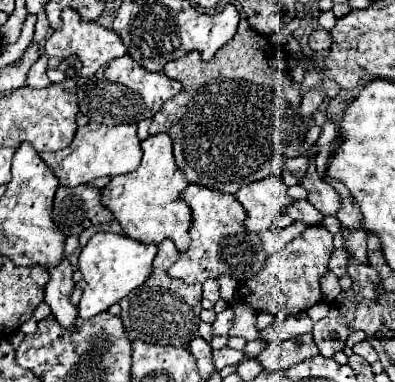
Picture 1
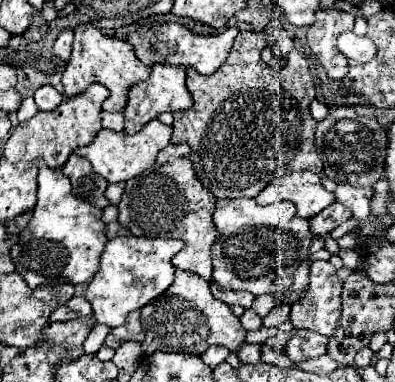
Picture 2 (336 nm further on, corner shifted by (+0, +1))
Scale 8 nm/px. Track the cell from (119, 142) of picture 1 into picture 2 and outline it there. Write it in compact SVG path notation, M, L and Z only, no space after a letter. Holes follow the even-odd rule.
M154 119L136 135L126 135L126 133L102 129L90 145L78 147L74 153L88 159L94 167L94 173L102 175L108 183L120 183L120 181L128 181L132 177L144 173L146 169L156 169L158 167L156 155L158 155L158 151L162 151L170 143L170 137L172 137L172 127Z

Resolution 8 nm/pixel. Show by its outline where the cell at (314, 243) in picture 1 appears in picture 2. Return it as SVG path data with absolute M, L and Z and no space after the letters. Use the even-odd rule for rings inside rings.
M316 261L310 267L310 289L308 295L292 305L290 311L290 321L294 325L294 329L308 329L308 331L316 331L324 337L332 337L332 333L336 333L338 327L338 319L340 319L340 299L342 299L342 285L344 281L336 277L336 269L330 265L330 261Z

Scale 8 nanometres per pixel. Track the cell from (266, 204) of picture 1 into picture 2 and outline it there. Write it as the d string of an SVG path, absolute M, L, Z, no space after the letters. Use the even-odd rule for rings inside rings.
M294 171L276 181L272 181L260 195L256 195L258 205L270 205L276 201L292 201L300 217L314 217L336 199L320 183L320 173L312 171Z

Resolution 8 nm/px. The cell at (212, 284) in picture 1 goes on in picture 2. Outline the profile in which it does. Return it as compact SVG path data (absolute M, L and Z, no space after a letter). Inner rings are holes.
M212 283L212 295L228 305L242 305L244 309L250 309L254 303L254 295L248 291L232 291L232 289L220 289L216 283Z

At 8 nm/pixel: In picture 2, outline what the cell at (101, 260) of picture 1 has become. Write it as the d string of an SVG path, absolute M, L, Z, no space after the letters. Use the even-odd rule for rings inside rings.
M134 235L110 239L106 243L106 249L100 259L100 271L94 275L94 279L90 281L88 291L86 291L86 299L92 305L96 321L102 325L108 325L112 329L120 327L120 325L128 323L128 313L142 309L146 303L160 297L172 285L174 271L176 271L176 267L172 265L172 257L182 249L184 249L184 243L180 239L146 239L146 237L134 237Z

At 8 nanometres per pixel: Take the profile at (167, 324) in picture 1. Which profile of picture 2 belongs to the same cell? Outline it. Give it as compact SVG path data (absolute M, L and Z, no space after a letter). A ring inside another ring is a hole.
M176 269L176 279L170 289L142 307L140 313L146 331L146 339L142 343L144 355L152 355L156 351L182 351L202 355L210 345L224 345L232 353L238 353L246 339L246 329L242 327L240 319L230 311L226 303L212 297L210 283L194 273L180 269Z

